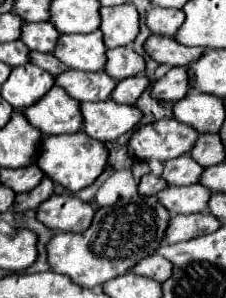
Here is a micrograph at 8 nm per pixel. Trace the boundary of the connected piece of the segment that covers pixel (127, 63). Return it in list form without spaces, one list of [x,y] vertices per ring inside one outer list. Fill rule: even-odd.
[[[132,47],[108,49],[108,65],[104,67],[104,71],[108,71],[108,75],[116,77],[116,81],[140,75],[140,73],[144,73],[144,69],[146,69],[144,57],[138,55]]]

